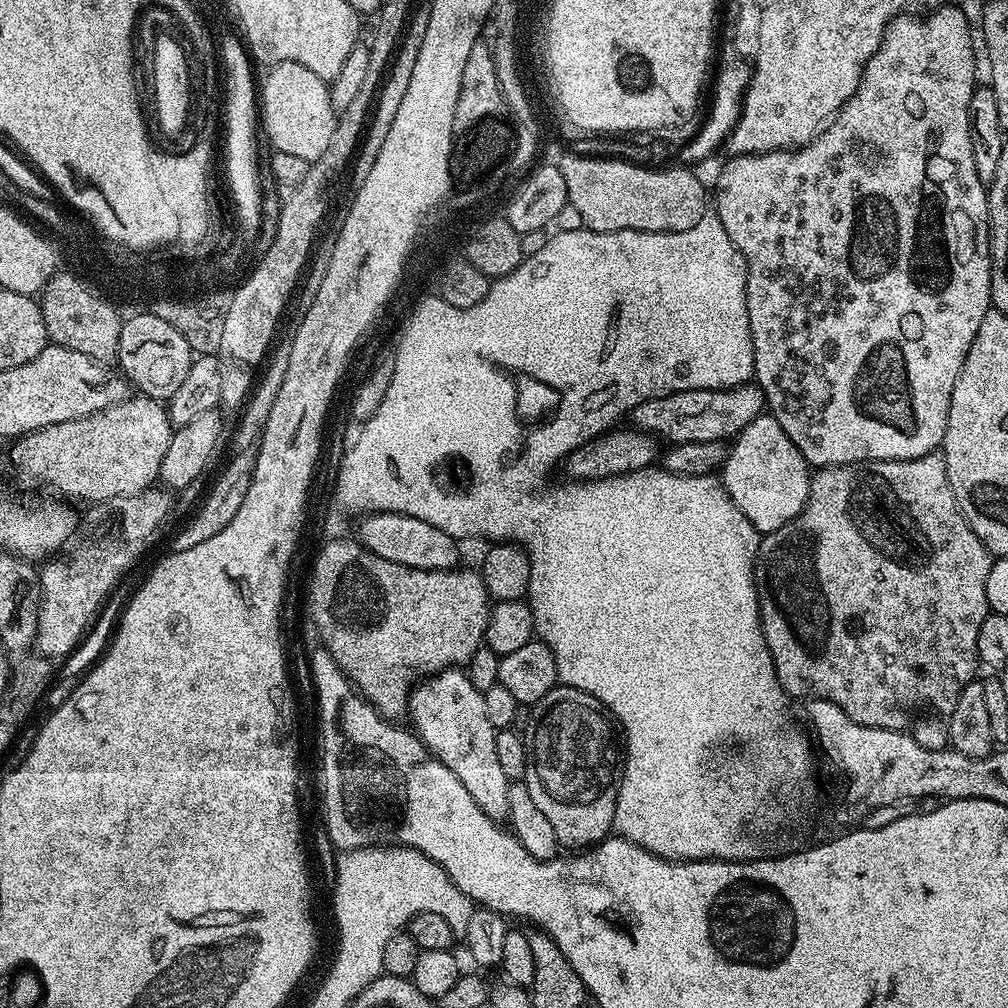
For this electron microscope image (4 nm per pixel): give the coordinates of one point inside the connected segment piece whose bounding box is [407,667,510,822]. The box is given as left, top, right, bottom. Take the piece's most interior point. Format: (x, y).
(449, 714)

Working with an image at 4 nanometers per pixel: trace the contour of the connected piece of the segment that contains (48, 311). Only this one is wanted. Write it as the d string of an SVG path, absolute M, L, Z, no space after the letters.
M60 277L51 284L51 291L48 291L41 308L51 343L78 350L78 354L86 354L97 362L112 355L112 349L116 345L116 316L113 316L111 308L104 307L99 300L88 295L81 283L77 283L75 279Z

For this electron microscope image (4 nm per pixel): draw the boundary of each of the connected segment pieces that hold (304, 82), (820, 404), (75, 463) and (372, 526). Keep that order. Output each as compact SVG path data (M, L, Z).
M287 60L285 64L277 64L271 69L272 72L264 80L264 89L258 92L258 108L262 113L262 132L268 135L271 146L277 152L294 154L294 158L302 158L313 161L319 158L330 146L330 138L334 138L334 128L338 117L338 111L332 105L329 85L314 70L306 70L306 66Z
M940 6L924 15L897 16L884 31L884 39L881 40L876 53L870 58L870 62L866 62L855 94L845 102L844 107L836 113L831 123L819 135L795 150L759 152L756 156L735 156L729 159L729 164L720 172L720 181L716 184L716 196L714 192L714 215L722 222L722 226L726 226L726 234L730 234L730 242L738 246L748 267L746 310L750 318L754 346L754 366L752 367L754 380L764 392L767 411L777 420L779 426L782 426L782 430L786 432L813 469L833 468L843 464L861 464L863 460L913 460L937 451L944 443L946 422L950 414L950 398L954 394L954 382L962 370L964 359L970 350L970 342L974 342L974 334L978 334L978 326L982 326L982 318L986 318L992 302L992 249L988 230L988 188L978 178L978 170L974 170L974 150L968 121L970 98L976 87L978 87L976 56L972 53L972 34L968 30L968 20L964 17L962 9Z
M136 394L86 418L58 422L19 437L13 443L12 468L26 487L49 488L68 502L138 495L157 483L173 431L167 407Z
M373 512L365 515L357 526L355 535L363 548L386 558L386 562L398 562L398 566L410 566L418 570L446 570L461 563L461 545L446 530L430 526L430 522L410 516L406 512Z

